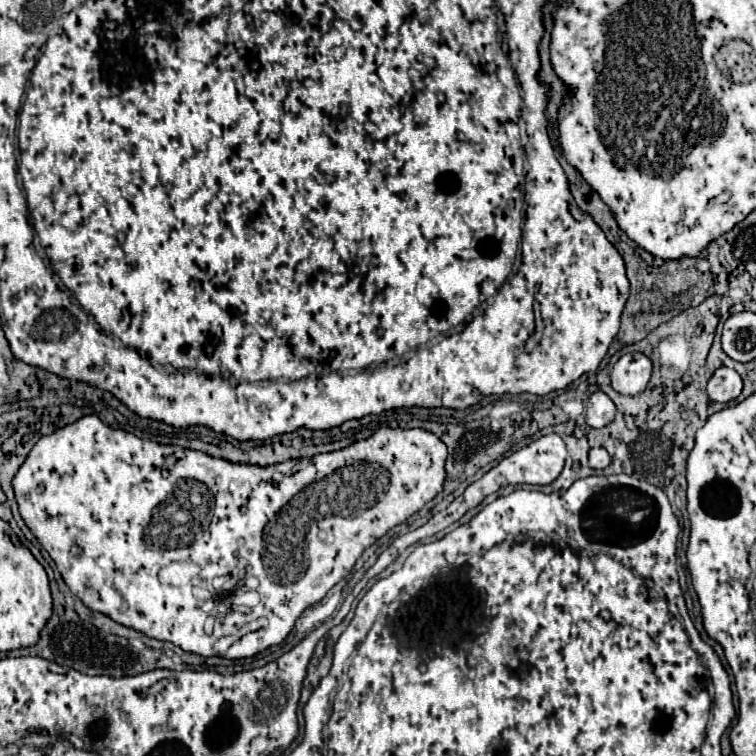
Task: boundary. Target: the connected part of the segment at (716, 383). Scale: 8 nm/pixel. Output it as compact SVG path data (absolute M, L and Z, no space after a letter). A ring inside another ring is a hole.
M727 367L717 369L707 383L709 397L719 403L735 401L741 395L741 389L743 389L741 375L735 369L727 369Z

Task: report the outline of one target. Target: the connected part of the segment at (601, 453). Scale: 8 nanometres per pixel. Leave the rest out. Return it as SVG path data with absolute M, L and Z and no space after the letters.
M595 447L589 451L589 467L591 469L605 469L605 467L609 467L609 463L611 463L611 457L603 447Z

